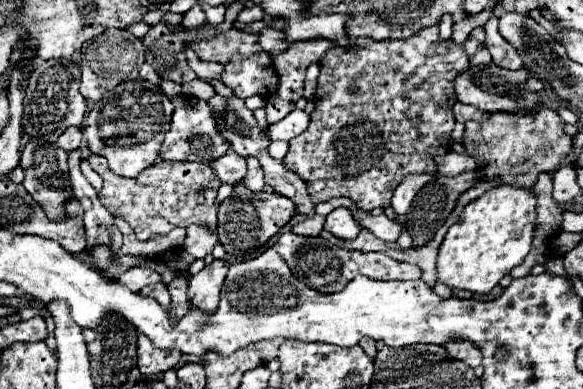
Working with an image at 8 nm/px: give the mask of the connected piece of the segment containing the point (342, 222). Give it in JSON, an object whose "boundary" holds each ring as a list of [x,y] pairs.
{"boundary":[[[346,207],[330,211],[326,215],[324,229],[340,239],[356,239],[356,235],[360,233],[360,225],[356,225],[350,209],[346,209]]]}

